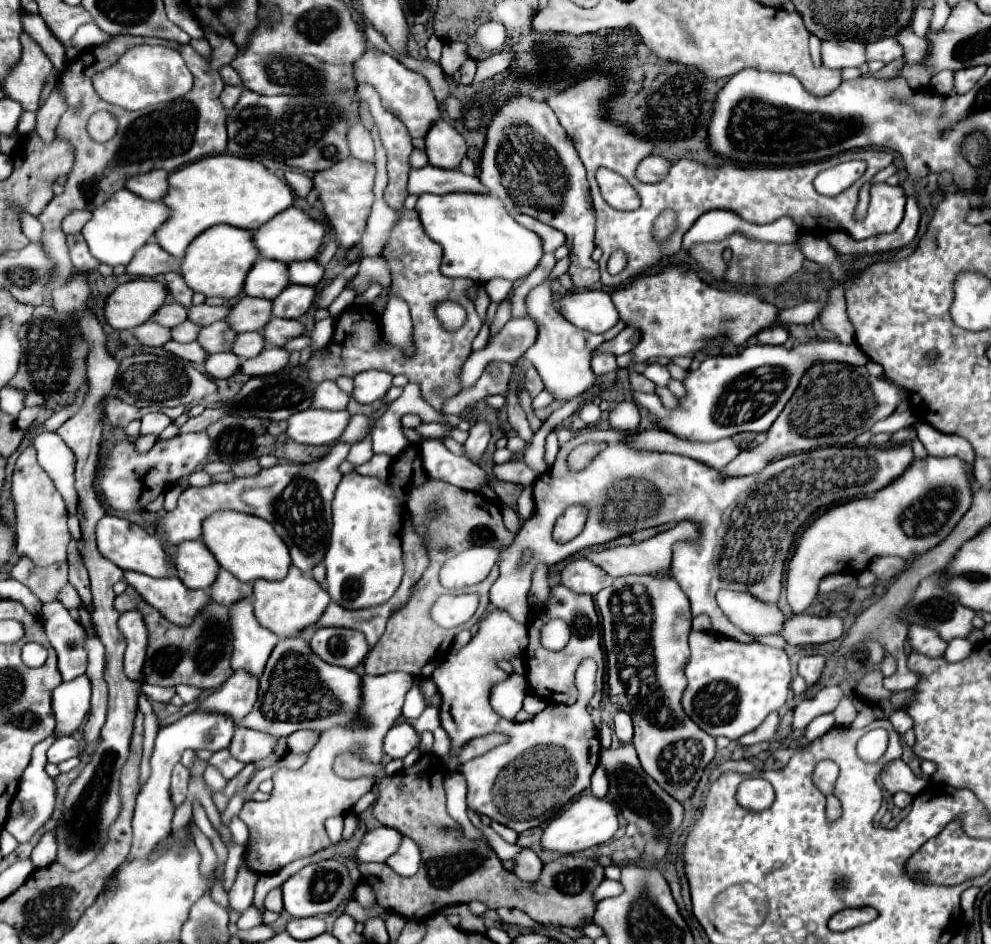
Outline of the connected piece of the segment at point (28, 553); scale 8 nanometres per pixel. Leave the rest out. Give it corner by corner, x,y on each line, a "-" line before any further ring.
32,445
16,459
12,473
12,501
16,513
16,553
20,557
28,557
36,567
66,561
70,531
66,527
68,513
64,509
64,499
56,491
48,473
38,465
36,449

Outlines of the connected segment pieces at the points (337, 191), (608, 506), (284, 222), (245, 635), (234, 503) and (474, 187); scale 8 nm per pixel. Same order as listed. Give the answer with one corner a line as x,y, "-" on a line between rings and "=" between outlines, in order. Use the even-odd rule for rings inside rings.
346,157
330,169
322,169
314,175
314,189
318,191
318,199
324,205
324,213
336,231
336,241
340,247
354,247
364,235
366,221
374,203
374,175
374,163
366,163
354,157
=
612,429
582,431
562,445
554,467
534,483
534,517
522,525
514,543
500,553
500,577
489,592
490,601
498,609
508,611
518,623
526,625
530,619
526,595
536,563
554,565
580,549
612,541
618,535
662,523
692,521
698,525
700,537
696,541
678,541
672,555
672,573
688,599
692,599
692,617
708,615
716,633
750,643
754,639
730,625
718,609
714,599
716,591
748,591
758,599
778,603
784,561
798,533
796,529
828,505
870,495
886,487
888,481
900,477
914,459
912,447
906,443
884,449
820,447
772,461
756,475
724,477
720,471
684,455
634,451
622,443
624,435
626,433
-
598,441
606,441
608,447
582,471
570,471
570,451
582,443
-
574,503
588,505
590,509
584,531
568,543
556,543
552,539
552,527
562,511
-
524,551
532,553
528,563
522,563
=
288,207
282,213
274,215
270,221
266,221
258,231
254,231
252,241
254,241
254,247
258,249
260,257
268,257
268,259
274,259
274,261
290,263
290,261
314,259
314,255
318,253
318,247
322,243
322,237
324,237
324,227
320,223
310,219
300,209
=
240,599
228,609
228,621
232,625
232,669
242,667
260,677
278,637
258,625
250,599
=
340,439
336,445
332,445
328,455
312,463
300,463
300,465
278,463
270,469
262,469
254,477
246,477
246,479
238,477
230,483
214,483
208,487
188,487
178,497
176,509
168,511
166,517
158,521
156,533
160,537
166,537
170,547
176,547
186,539
200,539
202,535
200,525
210,513
220,509
244,511
270,521
276,533
288,545
292,565
296,565
302,573
310,573
316,565
322,563
330,543
332,497
334,497
336,485
342,479
342,473
338,471
338,467
346,459
350,447
352,447
350,443
=
426,165
422,169
410,171
408,193
414,193
414,195
424,195
424,193
436,193
436,195
480,193
480,195
486,195
488,189
484,189
484,185
478,181
478,177
464,175
458,169
448,171
448,169
438,169
438,167

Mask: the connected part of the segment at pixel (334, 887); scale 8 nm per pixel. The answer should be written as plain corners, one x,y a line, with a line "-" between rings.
328,859
328,861
310,863
304,869
300,869
282,885
282,891
284,891
284,909
292,917
312,917
312,915
332,913
336,909
342,909
348,901
352,901
354,881
350,877
348,867
342,861

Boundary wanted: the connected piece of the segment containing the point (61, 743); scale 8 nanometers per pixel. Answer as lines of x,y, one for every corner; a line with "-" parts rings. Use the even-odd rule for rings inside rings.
60,737
50,749
48,749
48,761
50,763
60,763
70,757
80,755
80,745
74,737

